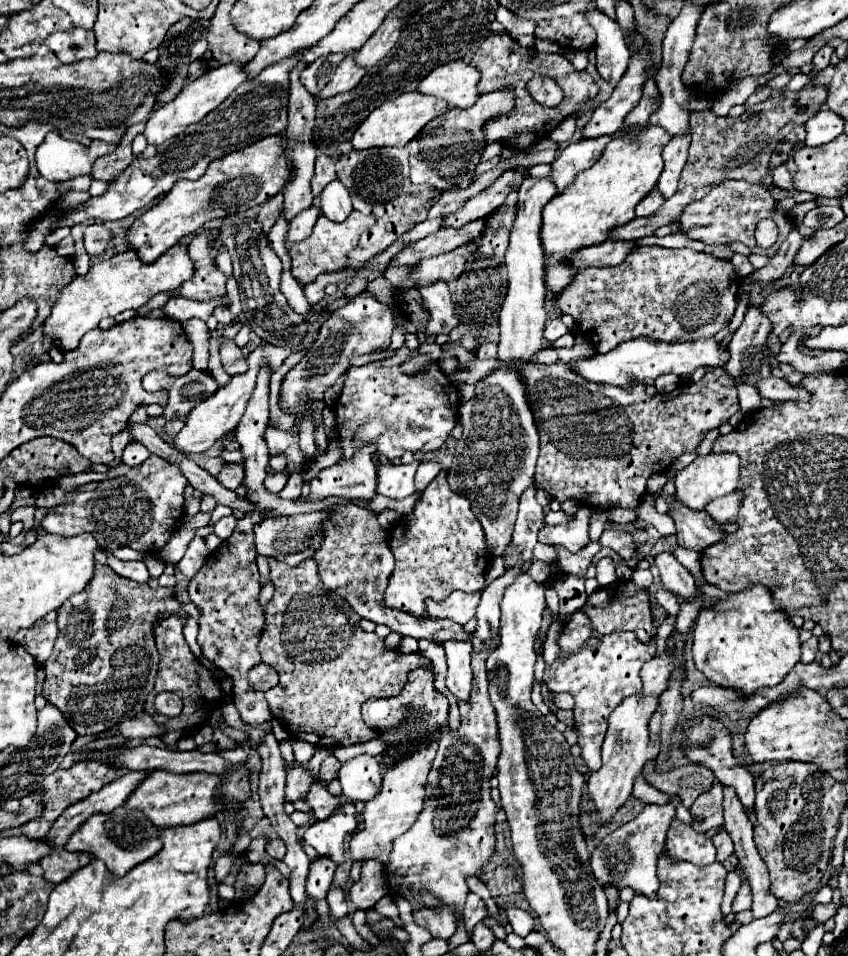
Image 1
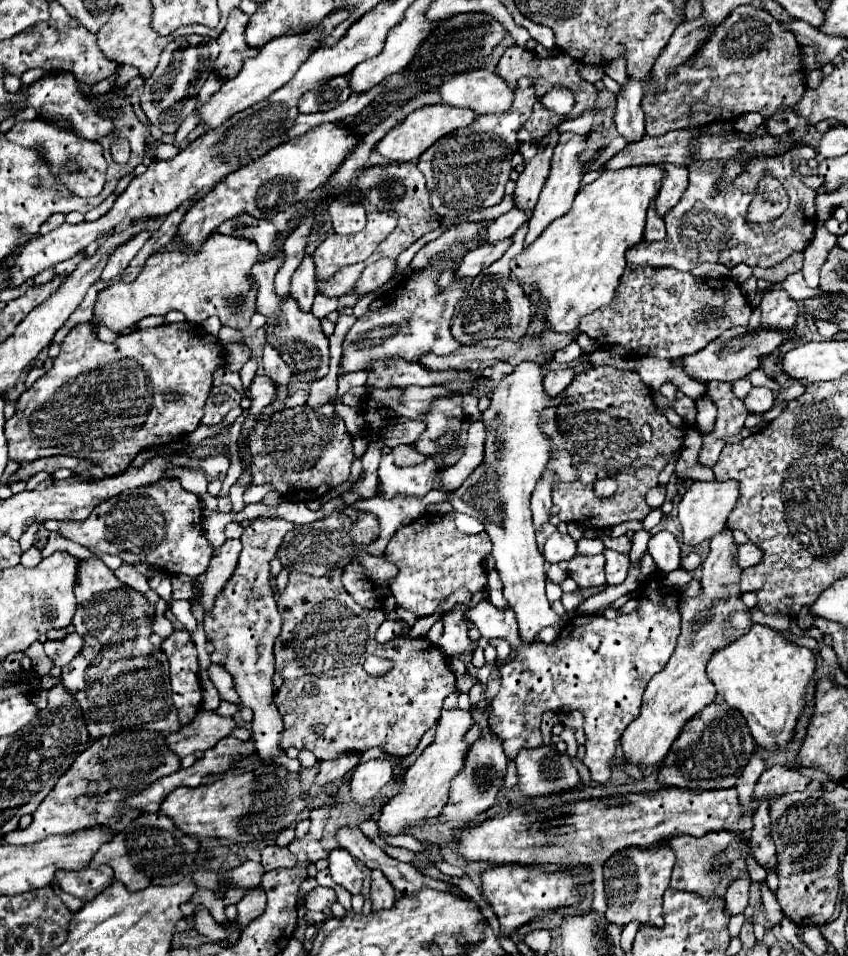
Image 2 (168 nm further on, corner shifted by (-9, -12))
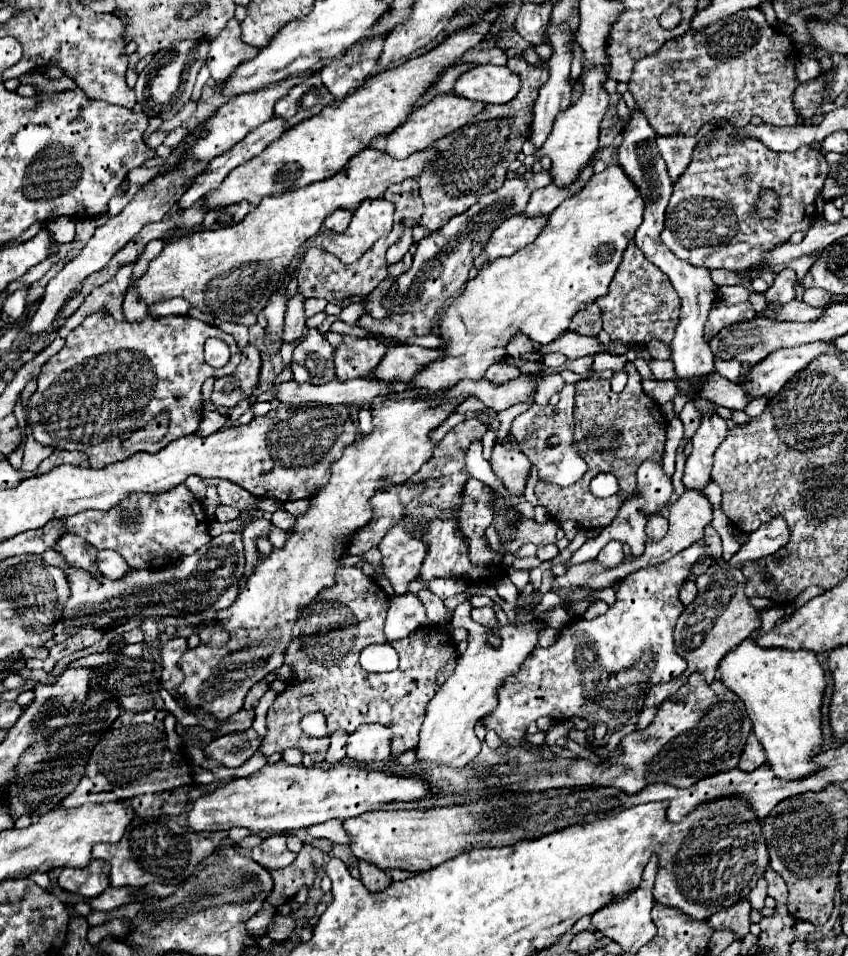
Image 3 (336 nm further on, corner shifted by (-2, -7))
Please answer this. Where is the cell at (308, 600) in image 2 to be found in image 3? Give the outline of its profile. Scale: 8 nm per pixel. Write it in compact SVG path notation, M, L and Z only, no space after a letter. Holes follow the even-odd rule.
M346 556L342 558L342 568L336 572L336 586L322 590L316 600L326 602L326 606L338 606L342 610L348 608L354 618L360 618L360 624L320 634L314 638L320 644L314 644L310 640L308 648L290 648L286 652L286 664L294 668L294 678L290 686L282 694L278 694L276 702L268 710L268 732L264 736L260 752L268 758L274 752L298 748L304 754L310 754L314 762L322 762L330 742L328 736L312 738L300 728L300 720L310 712L322 712L326 716L326 726L330 732L338 728L354 732L362 724L382 724L388 728L392 726L394 758L398 758L406 750L416 748L426 706L436 690L448 680L448 674L452 674L452 670L456 668L458 652L452 636L434 626L418 628L408 638L392 642L400 656L400 666L390 672L390 676L368 674L360 666L358 656L368 644L386 642L384 622L388 610L388 594L376 584L374 578L362 572L360 556Z

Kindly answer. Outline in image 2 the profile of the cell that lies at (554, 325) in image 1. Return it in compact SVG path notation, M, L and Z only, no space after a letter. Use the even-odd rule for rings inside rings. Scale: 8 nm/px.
M573 341L571 345L567 345L567 347L559 349L559 353L555 353L555 361L557 361L557 363L569 363L571 359L575 359L575 357L579 357L579 355L581 355L581 349L579 349L579 345Z

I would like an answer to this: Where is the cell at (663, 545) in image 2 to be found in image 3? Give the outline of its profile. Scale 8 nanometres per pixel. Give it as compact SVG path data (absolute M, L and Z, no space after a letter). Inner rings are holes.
M648 516L648 522L646 522L646 534L650 538L662 538L668 530L668 520L662 518L662 516Z

